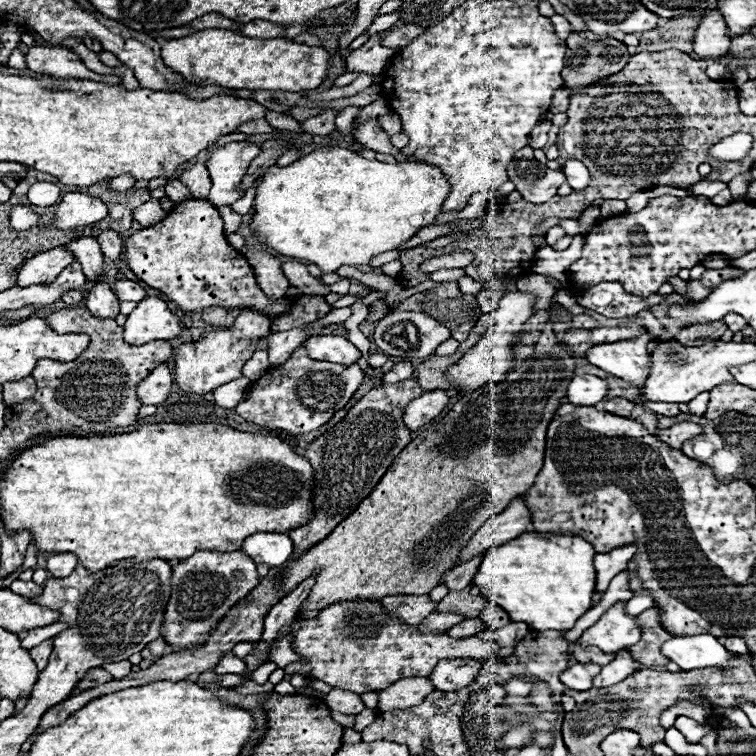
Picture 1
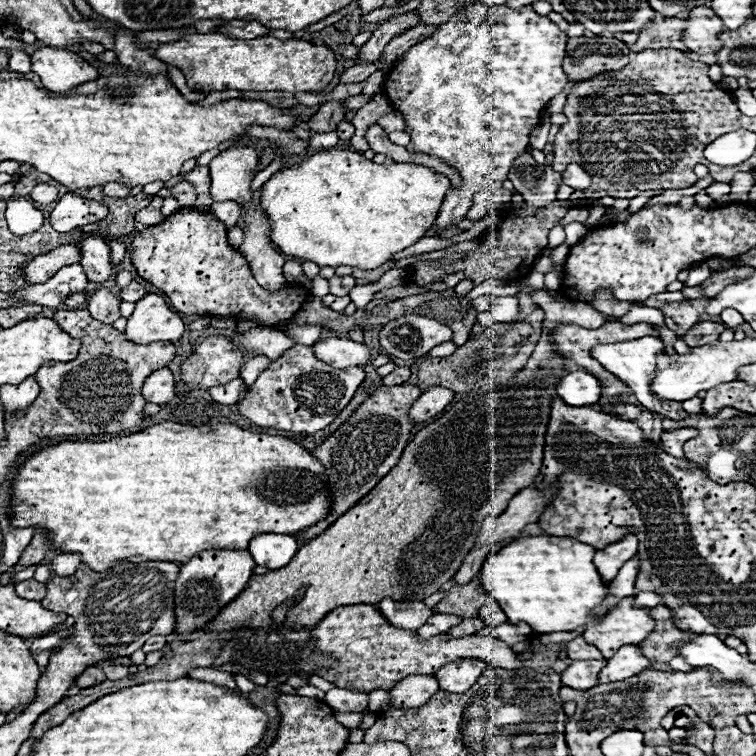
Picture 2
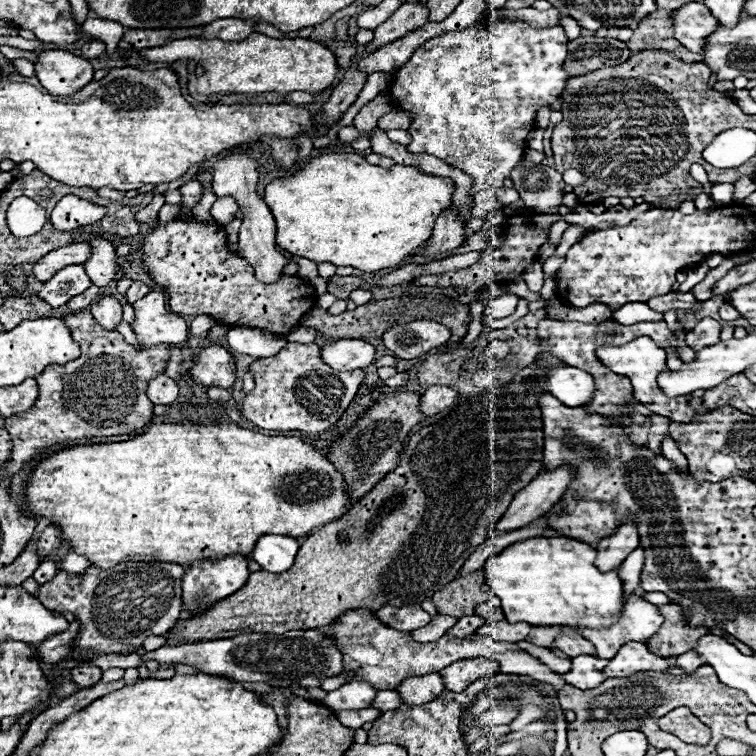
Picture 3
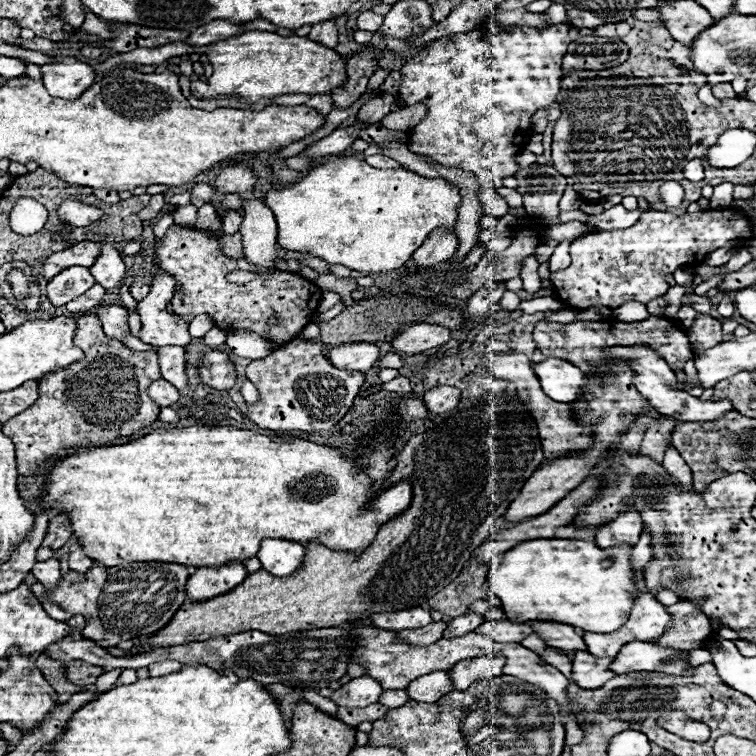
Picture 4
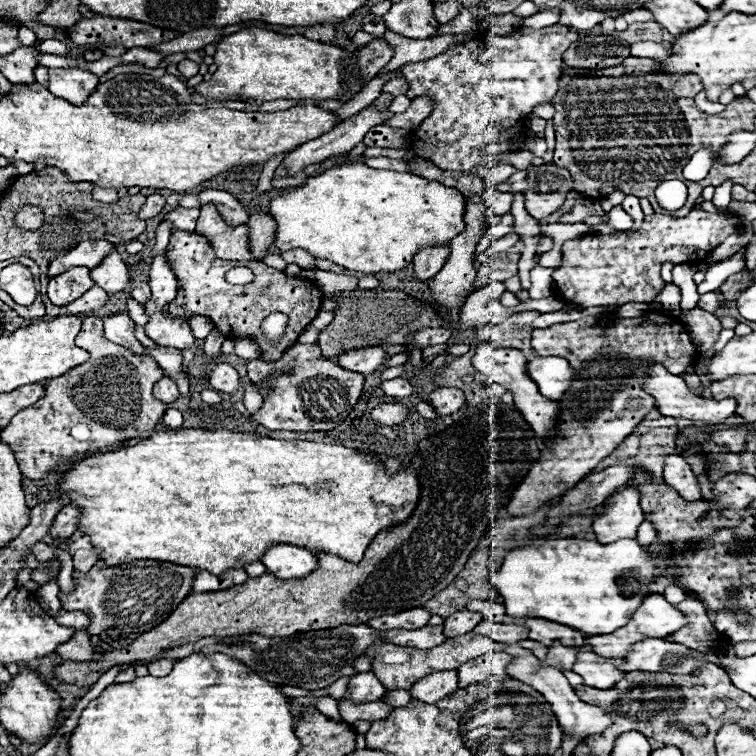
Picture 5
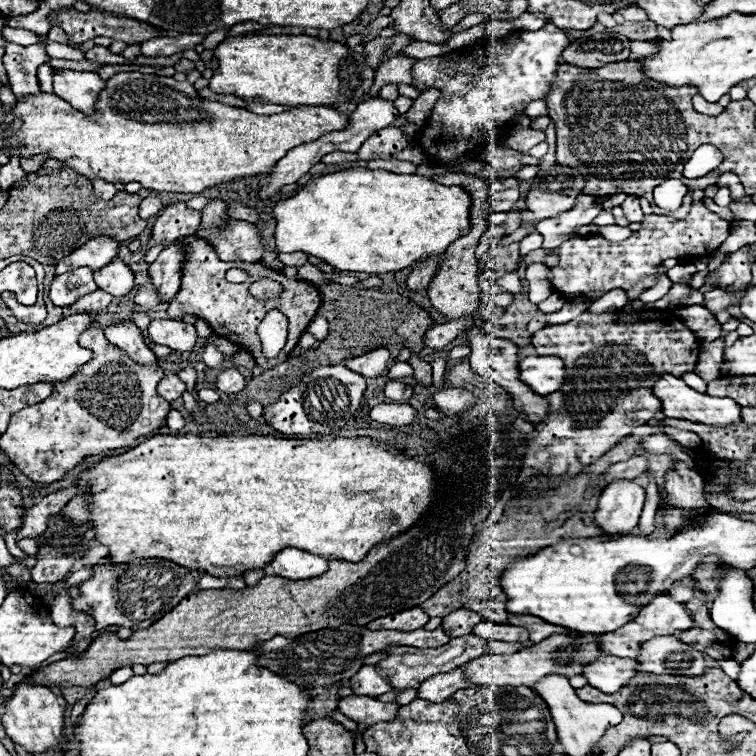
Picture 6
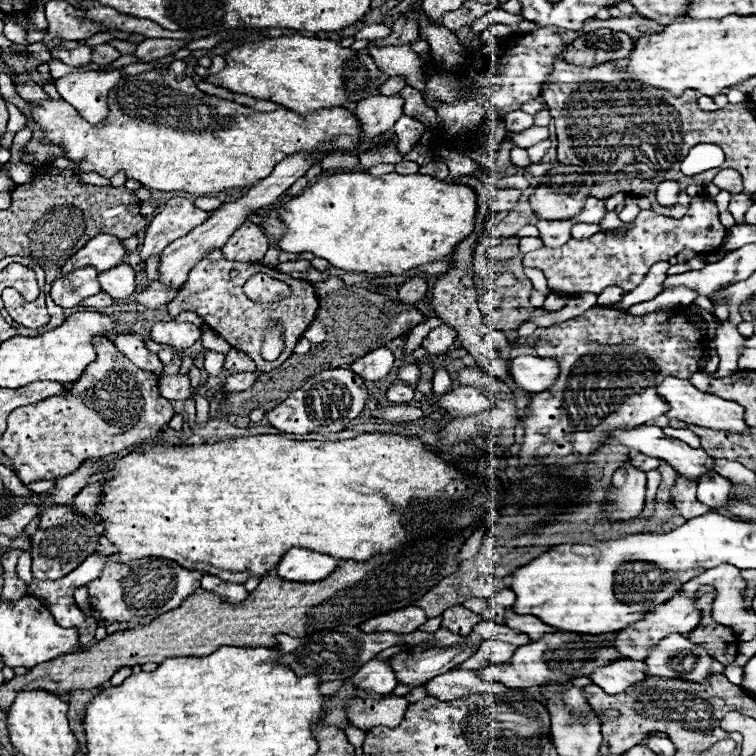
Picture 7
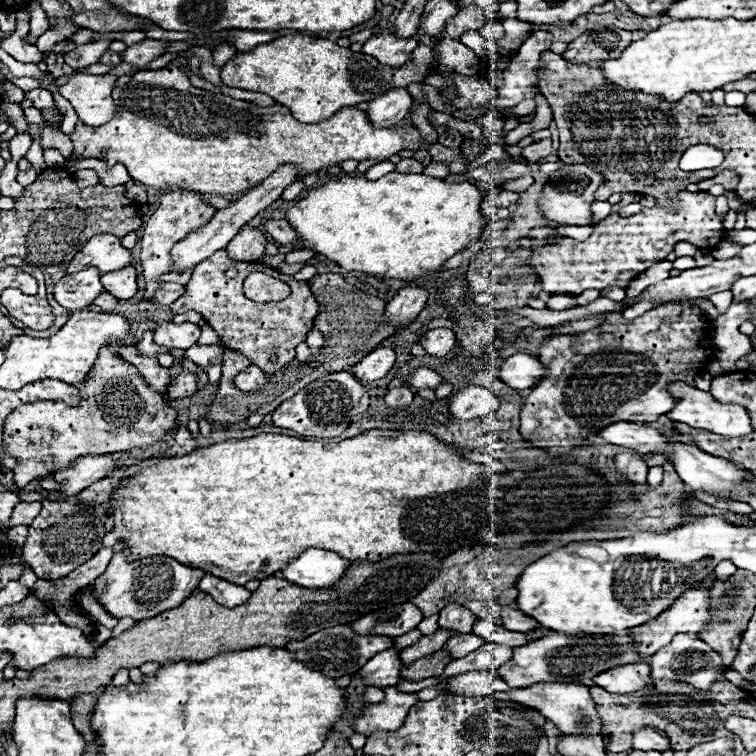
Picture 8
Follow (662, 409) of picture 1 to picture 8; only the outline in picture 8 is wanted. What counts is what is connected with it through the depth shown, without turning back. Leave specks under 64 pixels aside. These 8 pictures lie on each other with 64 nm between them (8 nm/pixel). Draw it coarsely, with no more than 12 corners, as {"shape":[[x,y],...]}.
{"shape":[[670,384],[678,398],[674,422],[722,436],[754,432],[738,404],[714,402],[708,392]]}

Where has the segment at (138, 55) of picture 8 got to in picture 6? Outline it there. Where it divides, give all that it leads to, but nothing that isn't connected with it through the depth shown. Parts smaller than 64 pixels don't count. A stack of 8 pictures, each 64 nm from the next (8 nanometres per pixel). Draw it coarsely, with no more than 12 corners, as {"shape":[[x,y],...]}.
{"shape":[[202,34],[156,38],[140,46],[144,56],[172,56],[194,48]]}

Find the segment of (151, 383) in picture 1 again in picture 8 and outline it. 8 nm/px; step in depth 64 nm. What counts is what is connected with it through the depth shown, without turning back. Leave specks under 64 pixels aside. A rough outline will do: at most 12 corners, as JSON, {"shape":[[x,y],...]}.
{"shape":[[182,372],[170,382],[168,398],[192,396],[198,378],[192,372]]}

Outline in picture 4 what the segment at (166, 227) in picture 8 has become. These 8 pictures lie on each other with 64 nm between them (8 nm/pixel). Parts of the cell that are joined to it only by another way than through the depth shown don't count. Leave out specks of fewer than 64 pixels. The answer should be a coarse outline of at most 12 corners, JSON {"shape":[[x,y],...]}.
{"shape":[[182,206],[174,210],[178,226],[192,228],[198,216],[196,206]]}

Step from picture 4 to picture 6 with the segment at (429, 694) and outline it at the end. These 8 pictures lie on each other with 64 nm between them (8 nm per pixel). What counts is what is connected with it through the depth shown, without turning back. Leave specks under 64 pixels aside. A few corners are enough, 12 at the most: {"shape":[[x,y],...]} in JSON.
{"shape":[[462,668],[436,674],[418,688],[418,698],[444,702],[458,690],[476,688]]}

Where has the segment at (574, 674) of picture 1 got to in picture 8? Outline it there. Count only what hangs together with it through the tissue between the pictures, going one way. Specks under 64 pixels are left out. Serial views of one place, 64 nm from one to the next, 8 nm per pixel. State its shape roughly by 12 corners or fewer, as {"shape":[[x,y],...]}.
{"shape":[[626,664],[594,678],[614,692],[636,692],[648,684],[648,664]]}

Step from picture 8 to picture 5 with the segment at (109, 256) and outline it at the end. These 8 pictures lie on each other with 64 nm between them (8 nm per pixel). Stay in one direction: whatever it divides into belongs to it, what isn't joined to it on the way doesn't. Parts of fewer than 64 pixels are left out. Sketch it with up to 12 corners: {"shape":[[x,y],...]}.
{"shape":[[86,240],[52,260],[48,274],[58,276],[74,266],[92,270],[114,244]]}

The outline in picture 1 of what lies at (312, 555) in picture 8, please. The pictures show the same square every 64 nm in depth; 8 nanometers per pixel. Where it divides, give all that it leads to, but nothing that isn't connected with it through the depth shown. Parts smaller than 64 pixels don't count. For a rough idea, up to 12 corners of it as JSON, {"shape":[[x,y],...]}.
{"shape":[[256,532],[242,550],[256,562],[282,566],[294,542],[288,534]]}

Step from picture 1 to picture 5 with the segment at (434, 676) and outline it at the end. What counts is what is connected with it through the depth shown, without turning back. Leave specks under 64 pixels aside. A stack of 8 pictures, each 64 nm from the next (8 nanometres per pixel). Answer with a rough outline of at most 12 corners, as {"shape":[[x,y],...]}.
{"shape":[[488,652],[458,666],[460,688],[514,680],[512,656]]}

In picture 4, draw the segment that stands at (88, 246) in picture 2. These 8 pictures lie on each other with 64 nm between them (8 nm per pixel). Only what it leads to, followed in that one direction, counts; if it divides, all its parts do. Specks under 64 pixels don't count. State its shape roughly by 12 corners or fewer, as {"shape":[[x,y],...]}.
{"shape":[[112,244],[90,268],[96,284],[114,290],[126,278],[126,266]]}

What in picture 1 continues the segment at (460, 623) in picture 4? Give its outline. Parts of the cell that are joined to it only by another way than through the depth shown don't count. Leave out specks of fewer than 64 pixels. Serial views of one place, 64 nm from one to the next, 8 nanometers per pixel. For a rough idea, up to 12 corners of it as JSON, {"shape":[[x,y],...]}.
{"shape":[[480,618],[464,620],[446,634],[452,638],[476,636],[484,630]]}

